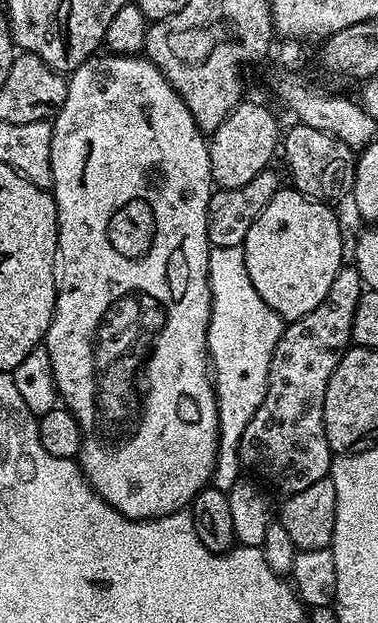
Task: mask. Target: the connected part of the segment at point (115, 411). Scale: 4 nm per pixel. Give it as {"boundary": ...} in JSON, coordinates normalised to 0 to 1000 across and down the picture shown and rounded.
{"boundary":[[[286,85],[246,88],[233,96],[220,98],[177,125],[180,144],[175,146],[172,164],[148,177],[138,194],[138,222],[132,223],[132,268],[138,270],[138,302],[132,305],[148,319],[148,356],[153,371],[148,372],[148,396],[153,401],[153,462],[148,467],[148,491],[138,517],[127,526],[127,536],[116,539],[114,559],[127,562],[132,583],[138,584],[138,600],[148,616],[148,629],[167,655],[183,657],[212,681],[212,690],[222,700],[222,709],[212,719],[206,745],[222,758],[222,770],[238,774],[243,787],[265,796],[272,804],[291,807],[315,823],[333,827],[357,836],[399,836],[407,830],[437,830],[452,823],[479,822],[489,814],[505,812],[508,803],[534,790],[558,774],[561,759],[571,753],[571,732],[582,716],[582,687],[577,685],[577,653],[571,652],[571,621],[566,607],[556,597],[556,575],[550,571],[550,520],[561,504],[561,469],[550,453],[550,372],[545,371],[545,345],[550,343],[550,327],[566,308],[566,292],[556,274],[556,249],[550,247],[550,226],[542,215],[532,213],[503,172],[460,146],[460,140],[418,114],[407,100],[394,98],[381,88],[341,88],[336,85]]]}

